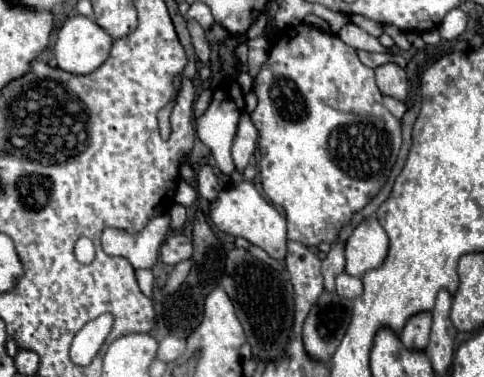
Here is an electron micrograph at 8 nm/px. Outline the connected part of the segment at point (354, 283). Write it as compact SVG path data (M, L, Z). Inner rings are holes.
M340 274L336 278L336 294L342 298L356 298L362 294L362 280L348 276L348 274Z

